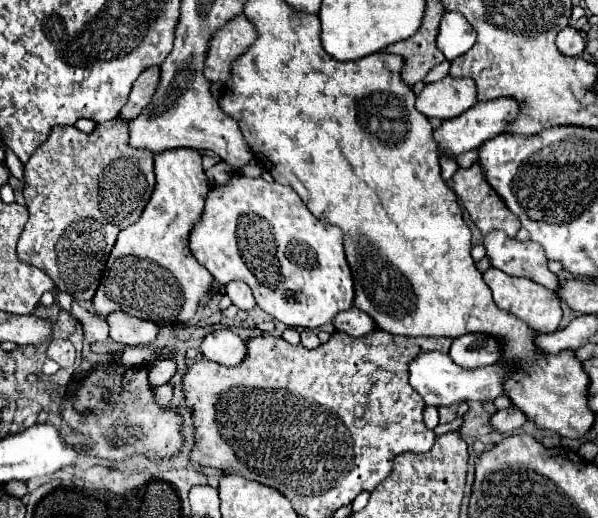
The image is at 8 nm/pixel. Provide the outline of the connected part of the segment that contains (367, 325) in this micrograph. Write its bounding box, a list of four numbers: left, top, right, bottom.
[333,306,375,336]

